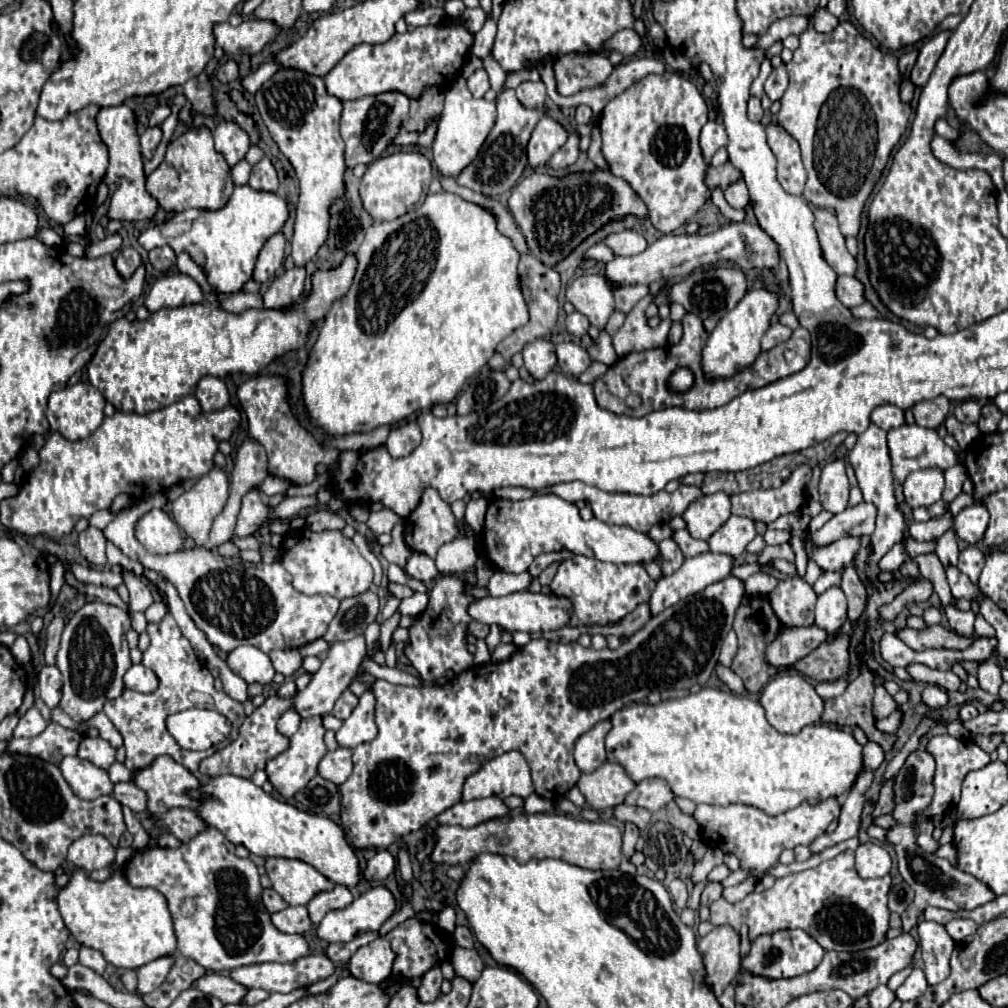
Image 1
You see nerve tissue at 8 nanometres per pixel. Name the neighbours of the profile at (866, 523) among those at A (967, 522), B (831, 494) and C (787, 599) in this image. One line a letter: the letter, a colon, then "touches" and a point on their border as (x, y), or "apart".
A: apart
B: touches (841, 511)
C: apart

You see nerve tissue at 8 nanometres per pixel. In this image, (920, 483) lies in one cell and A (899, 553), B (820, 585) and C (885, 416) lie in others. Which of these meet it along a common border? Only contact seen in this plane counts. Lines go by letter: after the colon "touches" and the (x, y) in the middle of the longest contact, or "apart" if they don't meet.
A: apart
B: apart
C: apart

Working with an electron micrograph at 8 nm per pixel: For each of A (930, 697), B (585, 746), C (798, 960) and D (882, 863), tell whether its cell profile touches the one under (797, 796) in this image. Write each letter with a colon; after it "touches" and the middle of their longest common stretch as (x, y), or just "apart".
A: apart
B: touches (605, 738)
C: apart
D: apart

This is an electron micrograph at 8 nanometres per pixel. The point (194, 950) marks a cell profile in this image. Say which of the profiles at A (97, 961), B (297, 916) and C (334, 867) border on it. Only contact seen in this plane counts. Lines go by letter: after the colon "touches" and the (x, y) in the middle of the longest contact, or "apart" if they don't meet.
A: apart
B: touches (284, 931)
C: touches (222, 833)

